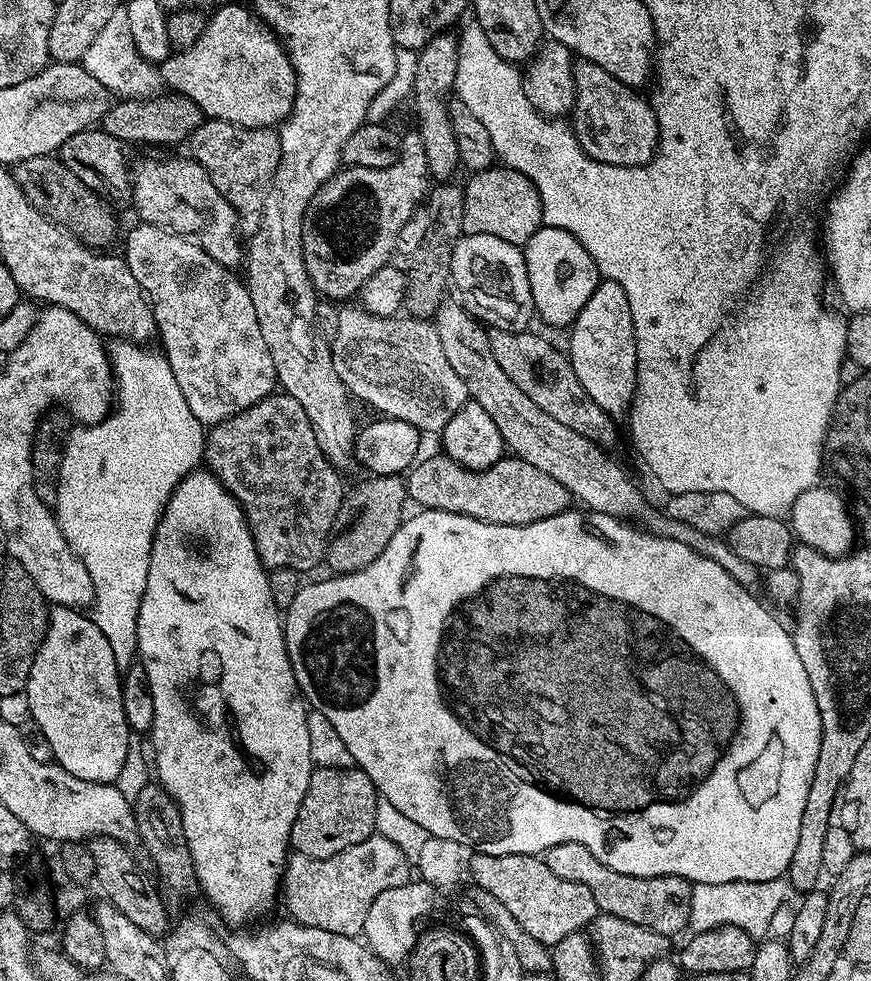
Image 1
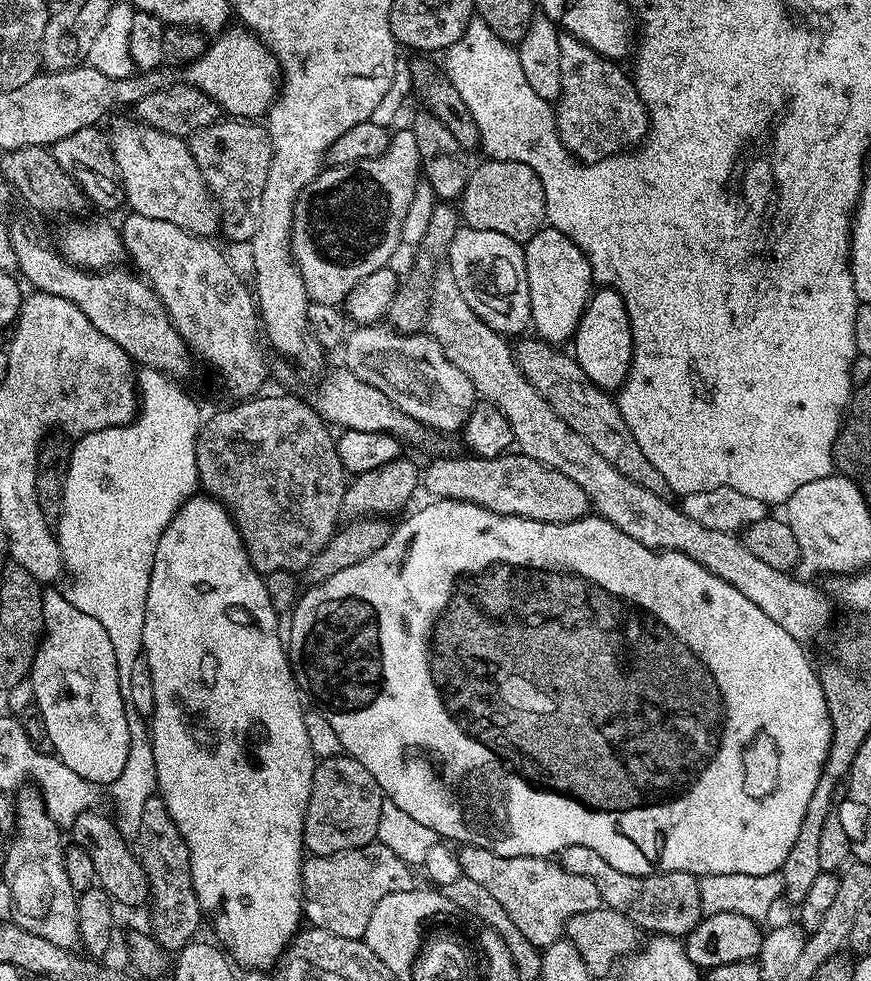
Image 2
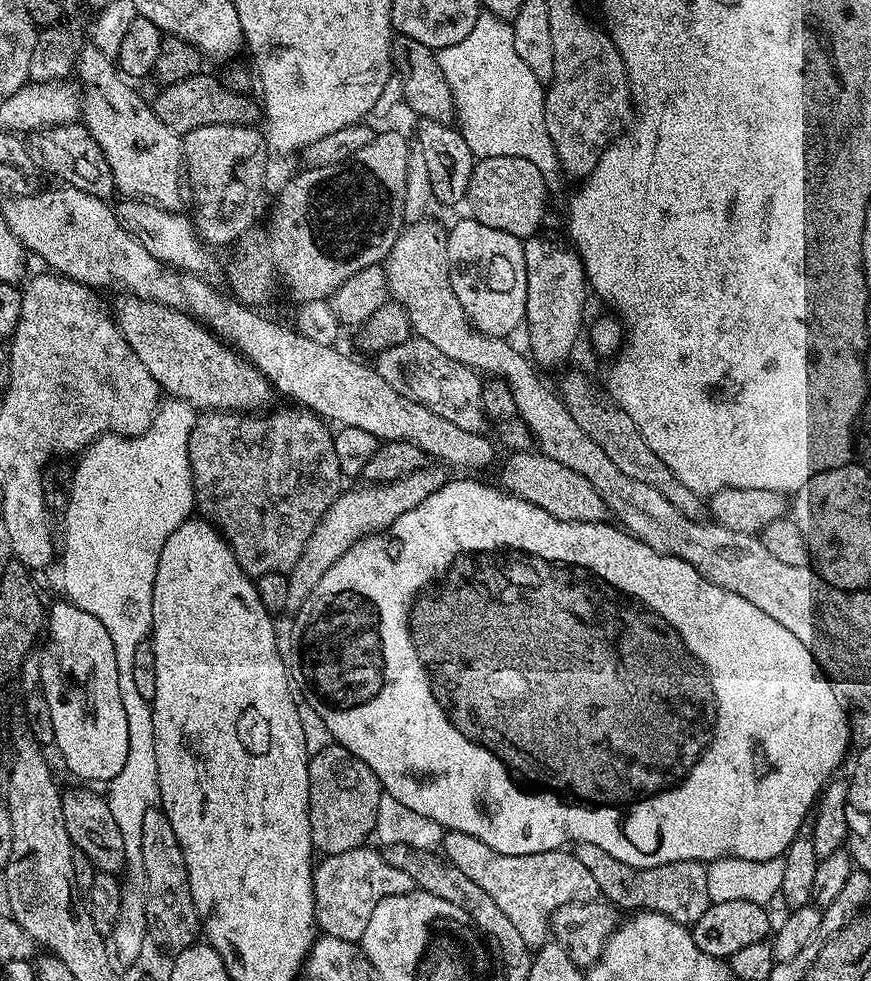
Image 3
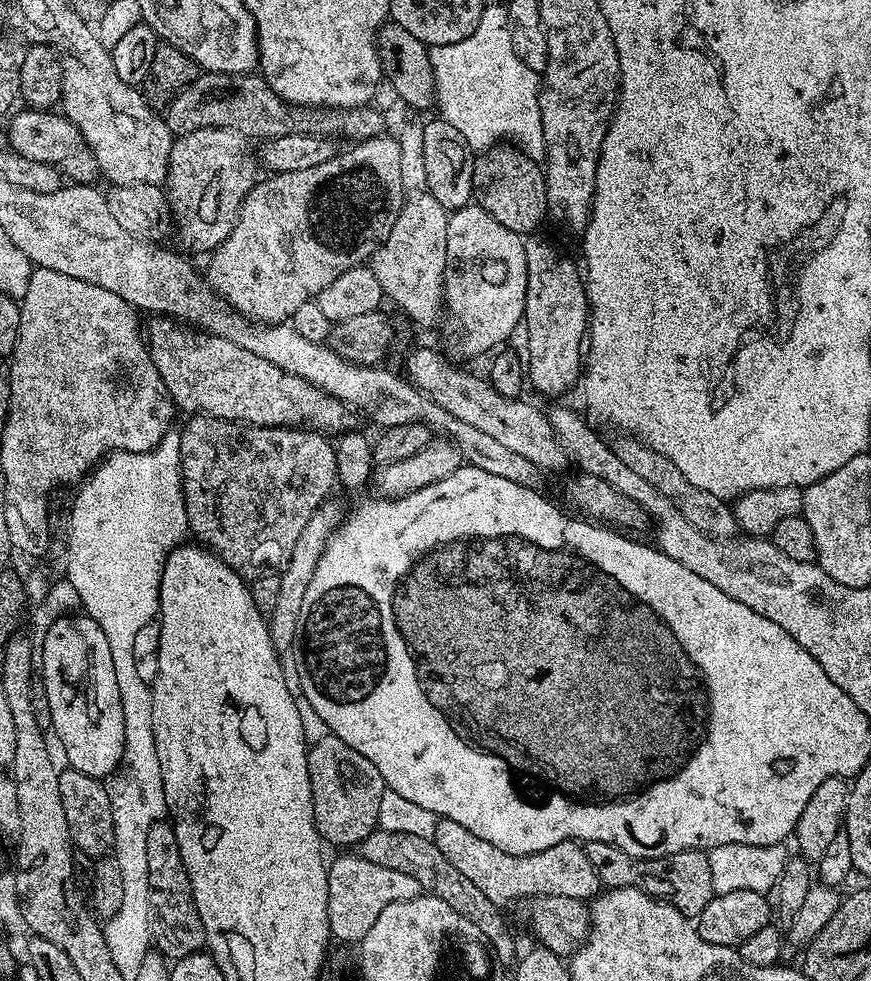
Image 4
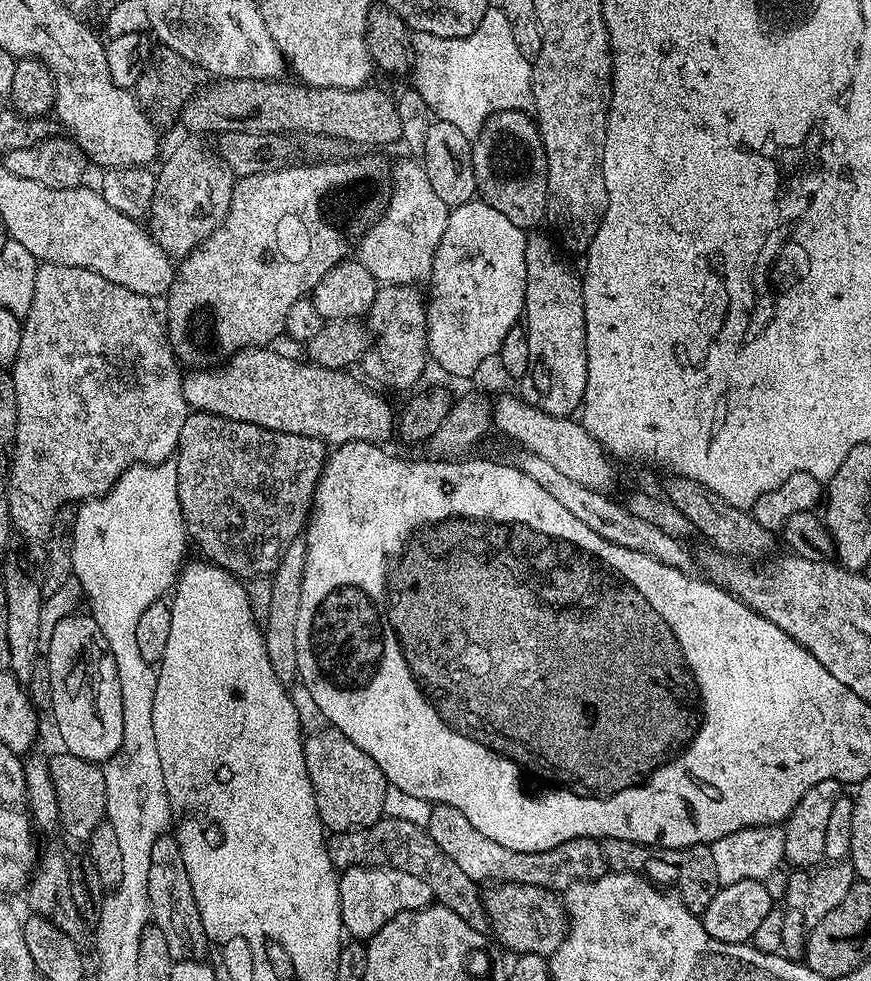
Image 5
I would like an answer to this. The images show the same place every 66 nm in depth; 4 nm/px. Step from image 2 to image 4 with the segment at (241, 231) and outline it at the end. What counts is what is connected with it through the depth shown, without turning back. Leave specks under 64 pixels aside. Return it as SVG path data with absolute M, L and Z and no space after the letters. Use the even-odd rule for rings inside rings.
M203 128L202 130L194 130L188 132L185 136L177 136L172 142L172 153L170 154L170 162L168 163L168 179L166 181L166 199L170 209L171 219L174 221L174 236L180 239L179 247L187 250L189 253L192 252L205 252L205 254L211 254L215 252L221 242L230 234L230 230L234 230L234 226L238 222L240 217L240 207L242 202L246 198L248 191L252 189L258 182L258 175L256 176L256 164L258 168L258 160L252 157L252 152L248 149L249 141L242 134L238 134L234 130L229 128Z

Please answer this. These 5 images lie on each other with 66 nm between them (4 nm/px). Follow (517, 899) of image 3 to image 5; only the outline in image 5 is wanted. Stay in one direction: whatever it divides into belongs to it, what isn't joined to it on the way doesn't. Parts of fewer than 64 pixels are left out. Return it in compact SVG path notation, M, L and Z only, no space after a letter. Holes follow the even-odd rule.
M433 804L427 834L438 844L438 850L451 858L462 869L466 878L477 882L492 880L493 885L498 884L529 884L539 888L563 890L580 880L597 880L605 875L606 865L604 855L600 849L600 840L590 836L570 838L570 842L562 842L550 850L537 852L519 852L510 850L506 846L498 846L486 834L474 830L470 826L466 814L462 810L454 810L454 806Z

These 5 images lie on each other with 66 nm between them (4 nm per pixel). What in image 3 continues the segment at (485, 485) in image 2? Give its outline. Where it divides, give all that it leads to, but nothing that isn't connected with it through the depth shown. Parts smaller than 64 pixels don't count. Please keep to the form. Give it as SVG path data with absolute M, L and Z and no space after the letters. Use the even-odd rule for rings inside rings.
M539 450L526 452L513 451L512 457L501 463L499 487L505 492L522 498L558 518L562 522L586 522L602 524L609 519L610 513L602 494L578 470L570 470L570 466L562 466L562 462L554 462L554 458L544 455Z

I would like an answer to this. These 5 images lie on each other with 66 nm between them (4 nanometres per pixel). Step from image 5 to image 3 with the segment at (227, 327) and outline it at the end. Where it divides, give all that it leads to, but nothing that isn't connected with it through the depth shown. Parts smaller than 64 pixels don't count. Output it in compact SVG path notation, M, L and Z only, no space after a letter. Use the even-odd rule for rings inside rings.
M377 131L372 137L370 146L362 146L362 150L358 150L358 154L346 158L344 164L322 166L321 168L304 168L297 171L296 175L292 177L292 181L282 191L275 193L276 205L273 206L272 217L268 220L268 233L260 232L257 236L248 234L243 237L242 245L244 244L244 249L241 250L240 257L233 262L232 269L228 272L228 280L232 283L233 290L236 291L234 293L235 299L249 306L260 306L260 303L271 294L272 279L275 278L277 272L284 279L289 294L294 298L293 301L328 300L334 294L334 290L338 290L338 286L342 286L342 282L346 282L346 278L354 278L354 274L358 274L358 270L369 268L387 260L394 242L400 237L406 224L404 207L406 206L406 162L408 161L409 147L409 137L407 140L402 133Z

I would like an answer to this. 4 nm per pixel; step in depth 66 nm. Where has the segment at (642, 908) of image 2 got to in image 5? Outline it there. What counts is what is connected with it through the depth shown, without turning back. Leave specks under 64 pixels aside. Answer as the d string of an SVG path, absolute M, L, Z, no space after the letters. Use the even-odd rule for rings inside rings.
M604 838L600 840L600 849L608 872L635 872L653 884L671 890L697 914L704 913L706 906L714 902L714 894L722 887L714 870L714 854L707 844L695 844L689 848L653 848L626 838Z

